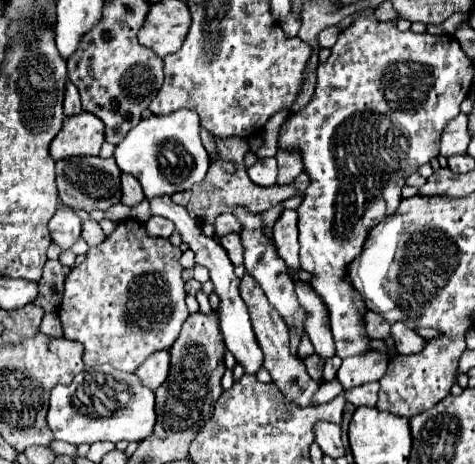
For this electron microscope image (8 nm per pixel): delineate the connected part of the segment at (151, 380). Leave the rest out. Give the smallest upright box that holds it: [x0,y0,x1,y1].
[135,351,171,391]

